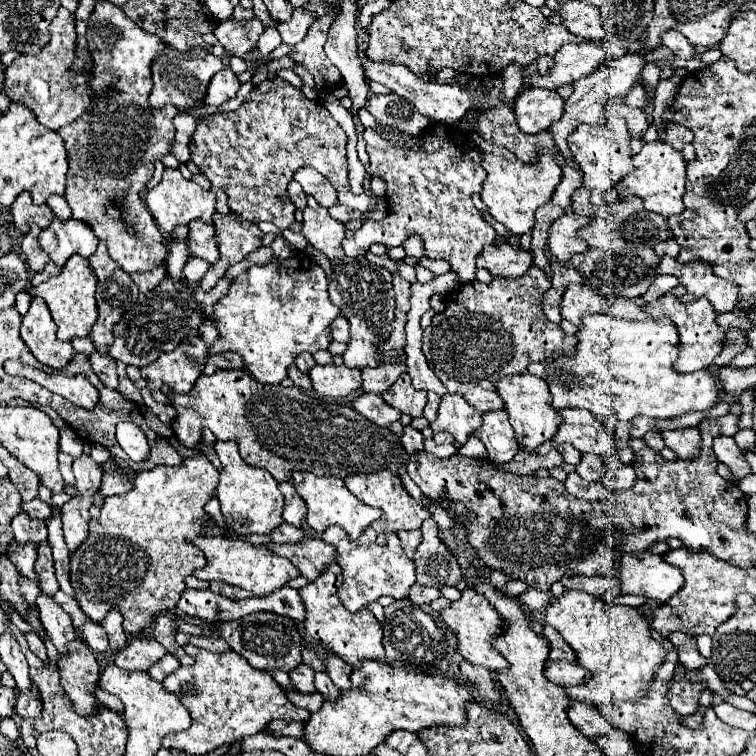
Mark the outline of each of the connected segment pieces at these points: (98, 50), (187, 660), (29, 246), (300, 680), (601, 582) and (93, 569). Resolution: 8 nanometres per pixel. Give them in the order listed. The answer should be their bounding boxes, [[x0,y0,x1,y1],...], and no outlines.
[[59,1,177,275],[153,615,195,665],[21,223,49,271],[289,663,315,693],[561,577,621,595],[71,451,217,635]]

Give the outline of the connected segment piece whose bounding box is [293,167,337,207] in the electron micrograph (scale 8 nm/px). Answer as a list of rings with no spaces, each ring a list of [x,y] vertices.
[[[303,167],[301,171],[297,171],[297,175],[293,179],[299,181],[303,191],[307,195],[313,195],[321,205],[333,207],[337,203],[337,191],[319,171],[315,171],[311,167]]]

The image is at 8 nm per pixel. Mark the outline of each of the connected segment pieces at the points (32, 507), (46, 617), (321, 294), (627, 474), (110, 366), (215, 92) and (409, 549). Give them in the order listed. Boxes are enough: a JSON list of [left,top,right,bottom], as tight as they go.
[[23,499,53,519],[37,595,77,657],[209,251,339,385],[603,465,637,491],[89,351,117,389],[205,67,241,105],[397,529,421,559]]

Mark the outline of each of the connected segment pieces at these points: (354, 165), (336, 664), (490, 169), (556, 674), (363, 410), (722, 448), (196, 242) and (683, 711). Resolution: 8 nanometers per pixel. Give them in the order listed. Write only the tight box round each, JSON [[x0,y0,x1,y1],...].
[[347,139,365,193],[325,655,353,689],[481,153,561,235],[545,661,591,687],[353,393,401,427],[713,435,751,479],[189,219,219,263],[667,673,705,715]]

